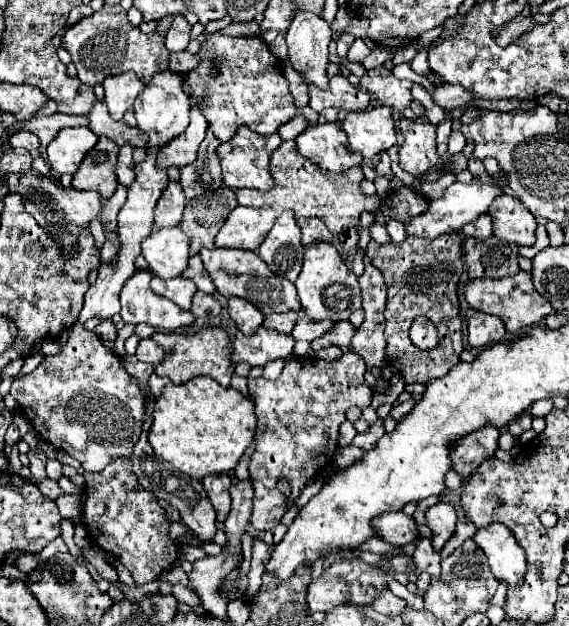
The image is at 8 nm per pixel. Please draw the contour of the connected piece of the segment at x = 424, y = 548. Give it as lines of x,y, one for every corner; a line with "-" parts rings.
418,538
412,558
418,572
428,572
434,578
440,576
440,554
434,552
430,538

